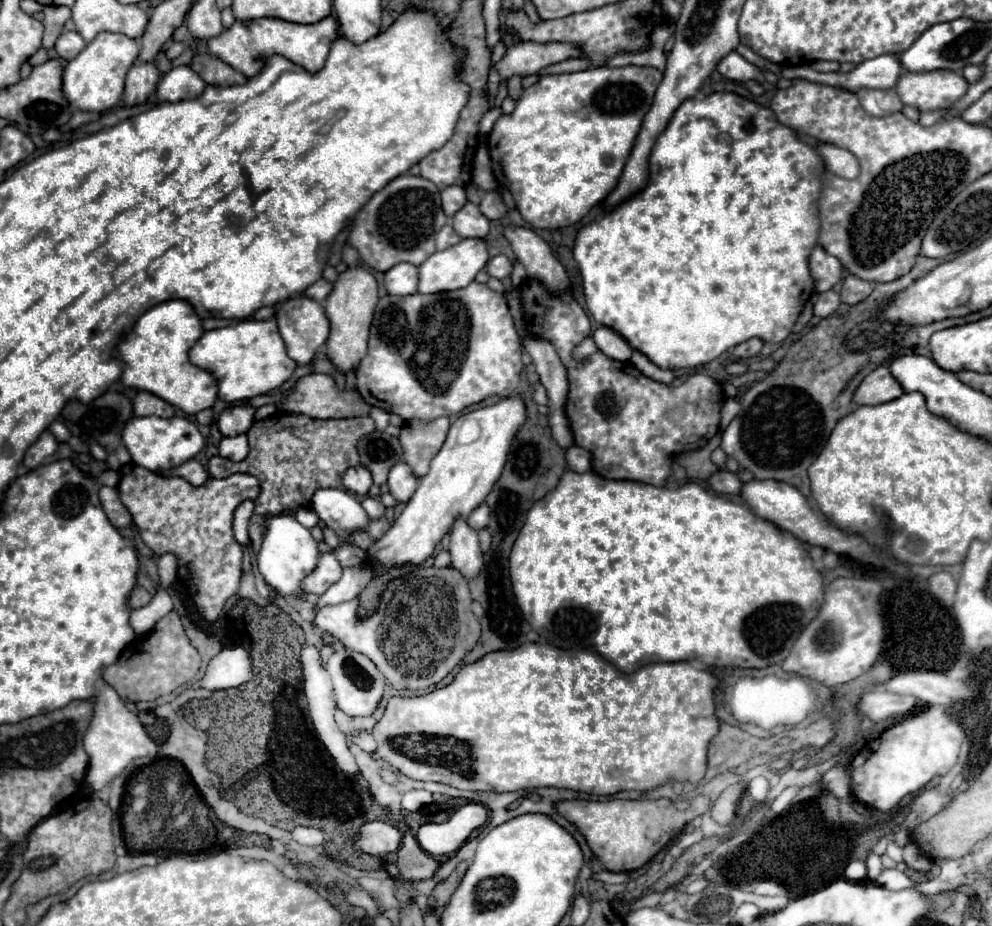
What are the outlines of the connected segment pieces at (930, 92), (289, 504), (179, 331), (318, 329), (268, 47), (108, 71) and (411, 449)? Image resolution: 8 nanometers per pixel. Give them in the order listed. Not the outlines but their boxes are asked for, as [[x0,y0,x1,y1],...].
[[896,71,968,111],[208,413,376,553],[114,301,218,415],[278,297,330,365],[208,17,338,77],[62,33,140,113],[400,417,450,477]]

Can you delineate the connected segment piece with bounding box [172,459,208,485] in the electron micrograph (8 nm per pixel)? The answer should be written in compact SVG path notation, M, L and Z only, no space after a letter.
M194 459L182 463L180 467L174 467L172 475L182 477L182 479L186 479L192 485L200 485L200 477L208 477L208 473L204 471L204 467L198 461L194 461Z

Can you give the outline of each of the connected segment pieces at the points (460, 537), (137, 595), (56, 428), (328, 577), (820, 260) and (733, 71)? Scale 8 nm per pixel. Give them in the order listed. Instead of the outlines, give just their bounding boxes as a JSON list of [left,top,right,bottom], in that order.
[[450,521,484,581],[130,587,152,607],[49,421,70,443],[304,553,342,595],[810,245,842,293],[718,51,764,81]]

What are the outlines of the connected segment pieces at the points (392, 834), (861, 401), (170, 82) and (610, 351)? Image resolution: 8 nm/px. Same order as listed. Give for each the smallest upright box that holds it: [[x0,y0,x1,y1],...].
[[356,821,402,855],[854,365,904,405],[158,65,206,101],[591,327,634,361]]

